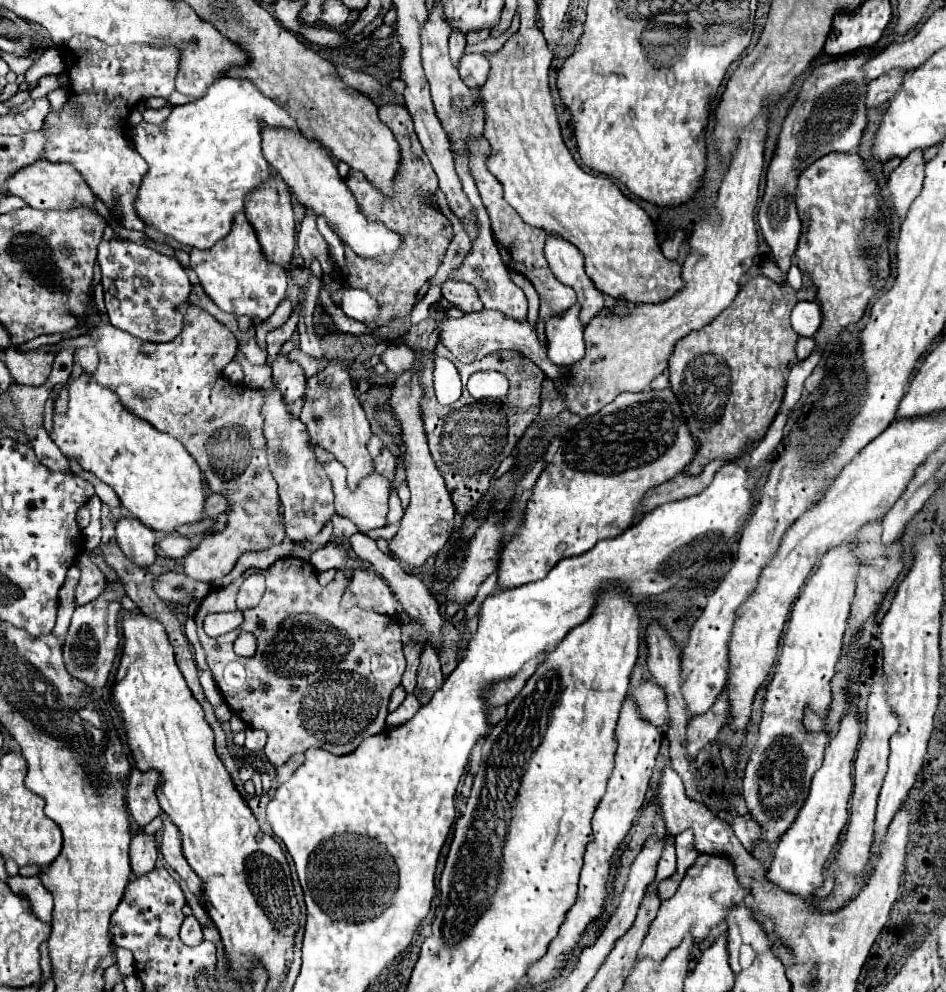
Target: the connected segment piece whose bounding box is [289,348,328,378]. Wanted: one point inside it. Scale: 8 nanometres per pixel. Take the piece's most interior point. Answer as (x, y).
(310, 365)

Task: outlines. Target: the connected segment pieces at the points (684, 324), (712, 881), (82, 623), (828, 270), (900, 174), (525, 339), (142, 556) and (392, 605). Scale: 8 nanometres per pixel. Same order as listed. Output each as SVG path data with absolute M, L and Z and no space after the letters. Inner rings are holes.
M760 114L740 134L740 146L736 150L738 154L734 156L730 170L718 190L718 200L714 206L714 214L718 216L718 220L716 222L698 222L692 230L692 236L688 242L690 252L682 264L684 288L660 304L640 304L624 318L596 316L590 320L590 324L584 330L586 356L572 366L570 380L566 386L562 386L570 412L580 414L580 416L590 416L590 414L602 410L606 404L610 404L622 392L644 390L658 374L662 374L668 368L668 358L670 358L678 340L682 340L684 336L688 336L694 330L702 330L704 326L708 326L714 318L718 318L734 302L734 298L738 294L738 286L740 286L740 276L752 266L756 250L758 250L758 228L756 228L756 220L754 220L754 210L758 204L758 184L760 184L760 174L762 174L762 164L764 164L766 118L768 118L766 114Z
M700 854L696 864L688 868L682 878L676 894L670 900L664 900L658 916L652 920L650 930L638 950L638 958L652 958L654 962L662 962L666 954L680 946L686 934L694 938L694 944L700 944L714 926L718 926L726 918L726 910L734 904L742 904L750 892L738 882L734 866L726 854Z
M122 582L118 584L106 584L106 590L92 602L76 606L74 616L72 616L72 624L70 630L66 634L64 640L64 662L66 662L66 670L70 672L72 678L78 678L80 682L84 682L86 686L98 690L106 684L110 668L114 664L114 656L116 656L116 648L118 648L118 614L120 614L120 598L126 596L124 594L124 586Z
M840 152L826 154L812 166L808 166L798 178L796 208L802 220L802 234L796 248L796 258L800 270L810 274L818 290L818 302L822 306L824 322L818 334L814 336L818 348L826 348L832 342L834 350L838 350L838 332L862 318L868 300L884 286L890 274L890 256L886 246L890 222L884 222L880 204L882 198L878 182L862 166L862 158L858 154L840 154Z
M914 150L902 160L902 164L888 178L888 190L900 222L904 222L910 204L920 194L922 182L924 182L924 158L922 150Z
M482 310L478 314L464 314L460 318L452 318L452 316L442 314L436 320L436 326L440 330L440 342L464 364L480 360L482 356L486 356L490 352L496 352L496 350L516 350L522 356L530 358L548 378L552 378L556 382L560 378L560 366L556 366L548 360L546 348L540 346L538 336L532 330L532 326L528 324L528 320L518 322L518 320L506 318L506 316L502 316L500 312L494 312L494 310Z
M134 516L120 518L116 524L116 542L122 552L138 566L150 566L156 558L156 536Z
M354 568L342 599L350 606L368 608L386 616L396 616L400 610L400 602L390 592L390 586L372 568Z

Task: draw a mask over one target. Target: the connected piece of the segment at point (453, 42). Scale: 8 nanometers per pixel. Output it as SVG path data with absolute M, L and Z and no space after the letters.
M452 32L450 34L450 58L456 68L458 68L460 58L464 56L464 48L466 48L466 36L462 32Z

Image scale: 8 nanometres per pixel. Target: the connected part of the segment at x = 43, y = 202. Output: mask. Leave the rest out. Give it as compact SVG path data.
M38 160L32 166L22 168L16 172L8 184L6 184L8 194L16 194L28 202L28 206L38 208L38 210L72 210L72 208L90 208L94 210L96 196L86 184L86 180L70 166L68 162L46 162Z

